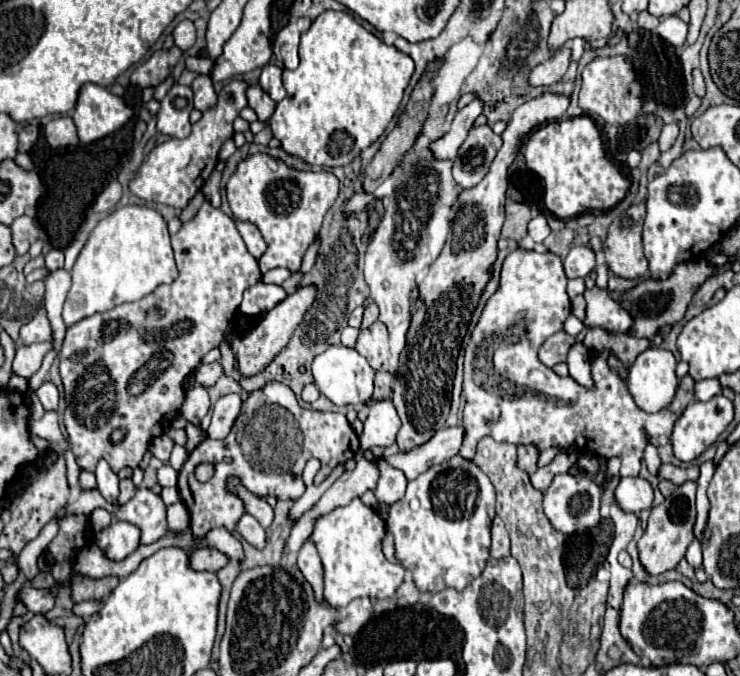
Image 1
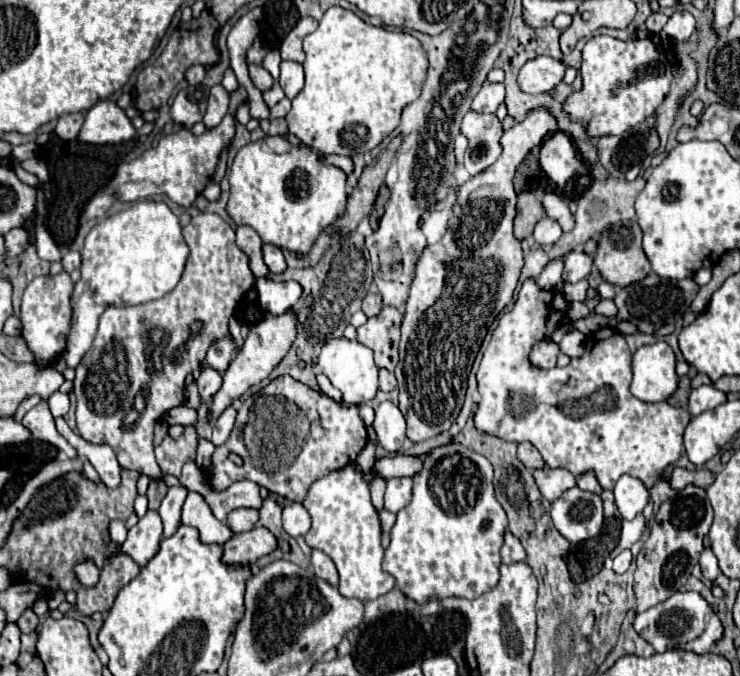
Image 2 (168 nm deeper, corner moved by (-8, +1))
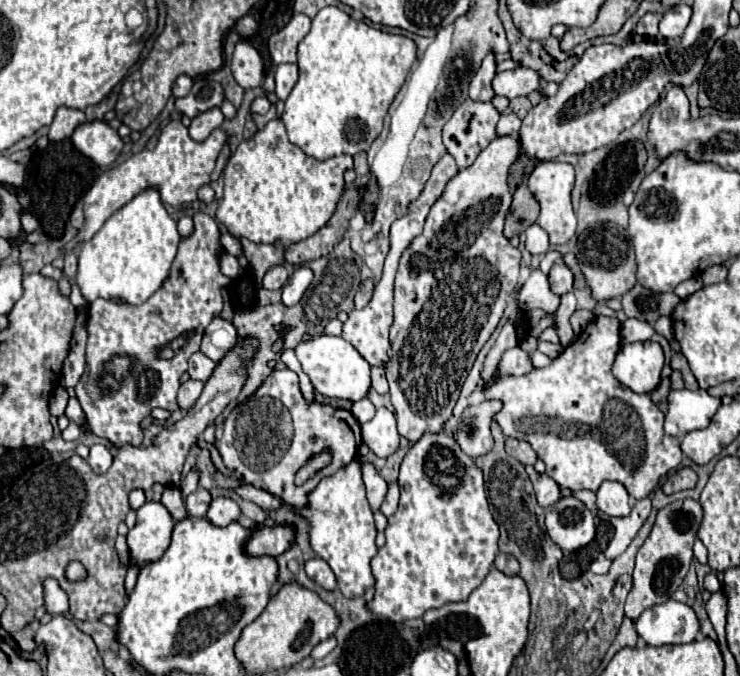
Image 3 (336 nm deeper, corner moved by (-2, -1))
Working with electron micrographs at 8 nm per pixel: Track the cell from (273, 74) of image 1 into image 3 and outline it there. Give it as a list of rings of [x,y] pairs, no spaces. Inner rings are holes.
[[[279,64],[275,70],[275,94],[279,96],[279,100],[287,100],[289,92],[293,90],[293,86],[297,84],[297,64]]]

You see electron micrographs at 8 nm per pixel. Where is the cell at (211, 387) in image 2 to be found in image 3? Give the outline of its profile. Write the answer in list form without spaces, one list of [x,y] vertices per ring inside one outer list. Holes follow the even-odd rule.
[[[195,352],[191,358],[189,358],[189,376],[193,380],[201,380],[201,382],[207,382],[209,376],[213,374],[215,370],[215,362],[209,360],[207,356],[203,356],[201,352]]]

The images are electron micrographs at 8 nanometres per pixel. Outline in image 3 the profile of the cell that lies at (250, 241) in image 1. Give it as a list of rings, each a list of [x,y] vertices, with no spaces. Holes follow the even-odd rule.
[[[277,264],[277,266],[271,266],[265,276],[263,276],[263,288],[269,288],[269,290],[277,290],[281,288],[289,278],[289,272],[285,266]]]

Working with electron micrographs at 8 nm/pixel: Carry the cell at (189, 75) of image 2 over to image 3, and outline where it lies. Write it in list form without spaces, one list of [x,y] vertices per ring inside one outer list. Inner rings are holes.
[[[181,74],[181,76],[175,80],[175,86],[173,86],[173,96],[175,96],[175,98],[187,96],[187,92],[191,90],[191,86],[193,86],[193,80],[191,80],[187,74]]]

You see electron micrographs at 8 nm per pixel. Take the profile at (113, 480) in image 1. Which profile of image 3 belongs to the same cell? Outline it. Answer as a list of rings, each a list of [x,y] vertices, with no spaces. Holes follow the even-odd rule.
[[[95,444],[95,446],[91,448],[91,454],[89,454],[89,460],[87,460],[87,462],[89,462],[89,466],[91,466],[93,472],[103,474],[103,472],[109,470],[109,466],[111,466],[111,462],[113,462],[113,456],[111,456],[111,452],[109,452],[107,446]]]

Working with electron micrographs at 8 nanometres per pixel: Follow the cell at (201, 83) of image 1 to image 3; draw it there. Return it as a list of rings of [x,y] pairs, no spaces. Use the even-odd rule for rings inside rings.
[[[211,108],[211,110],[195,116],[193,122],[191,122],[191,126],[189,126],[189,136],[191,136],[193,140],[197,140],[197,142],[205,140],[215,128],[221,126],[223,118],[225,118],[225,116],[223,116],[223,112],[221,112],[219,108]]]

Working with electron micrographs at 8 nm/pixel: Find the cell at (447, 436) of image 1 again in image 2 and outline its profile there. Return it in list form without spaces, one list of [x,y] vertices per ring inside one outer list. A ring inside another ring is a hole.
[[[395,454],[391,458],[381,458],[375,462],[375,470],[373,474],[381,474],[385,480],[393,478],[393,476],[413,476],[421,470],[423,464],[423,456],[401,456]]]

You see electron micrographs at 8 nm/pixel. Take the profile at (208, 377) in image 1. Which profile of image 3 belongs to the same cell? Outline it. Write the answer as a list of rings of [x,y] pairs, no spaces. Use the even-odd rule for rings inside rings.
[[[215,318],[207,326],[207,332],[201,342],[201,352],[213,362],[219,362],[229,352],[229,348],[235,346],[235,342],[237,342],[237,332],[233,324],[229,320]]]

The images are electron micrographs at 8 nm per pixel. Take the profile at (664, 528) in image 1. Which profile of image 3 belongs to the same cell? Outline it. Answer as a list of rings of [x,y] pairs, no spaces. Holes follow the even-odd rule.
[[[681,498],[657,512],[653,530],[645,544],[639,548],[633,570],[633,588],[625,600],[625,616],[637,620],[641,612],[657,604],[667,602],[673,592],[683,582],[691,560],[693,560],[693,542],[697,540],[697,530],[703,520],[703,508],[693,498]]]

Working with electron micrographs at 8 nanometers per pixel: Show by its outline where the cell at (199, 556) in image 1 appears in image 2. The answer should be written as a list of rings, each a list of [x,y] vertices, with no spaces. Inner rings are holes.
[[[263,526],[231,536],[225,542],[223,560],[227,564],[253,564],[277,548],[277,538]]]

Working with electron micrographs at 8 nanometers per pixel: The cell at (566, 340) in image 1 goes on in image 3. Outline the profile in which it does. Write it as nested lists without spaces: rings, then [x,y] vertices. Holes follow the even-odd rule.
[[[519,346],[507,350],[503,354],[503,360],[499,364],[499,372],[501,374],[509,374],[509,376],[521,376],[521,374],[527,374],[533,370],[533,364],[531,364],[531,358],[525,350],[521,350]]]

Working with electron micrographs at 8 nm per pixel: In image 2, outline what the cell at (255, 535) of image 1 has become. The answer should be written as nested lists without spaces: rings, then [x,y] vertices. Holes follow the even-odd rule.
[[[241,508],[241,510],[231,510],[227,514],[227,526],[231,528],[231,532],[247,532],[251,528],[255,528],[259,520],[259,512],[253,508]]]

